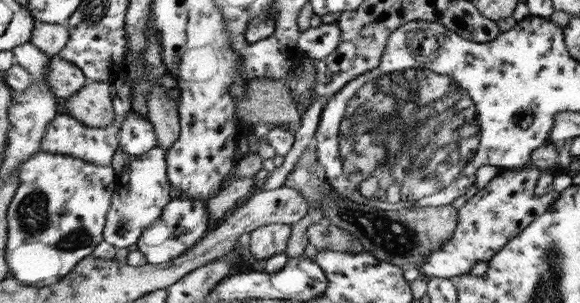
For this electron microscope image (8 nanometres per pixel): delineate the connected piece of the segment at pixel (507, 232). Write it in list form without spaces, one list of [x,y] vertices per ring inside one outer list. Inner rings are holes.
[[[534,166],[524,169],[501,170],[486,187],[475,193],[457,210],[457,225],[452,238],[440,248],[435,248],[422,264],[418,264],[423,277],[453,279],[472,270],[476,262],[490,259],[516,238],[538,216],[546,212],[557,201],[560,193],[554,190],[544,196],[536,193],[537,180],[542,171]]]

